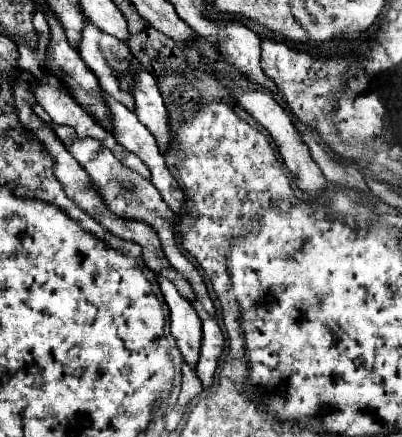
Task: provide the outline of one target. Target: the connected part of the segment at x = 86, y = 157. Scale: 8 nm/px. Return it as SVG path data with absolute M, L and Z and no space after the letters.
M33 103L33 111L35 111L35 115L37 115L39 119L43 119L43 121L55 131L55 135L61 139L61 143L65 145L65 149L67 149L67 151L79 161L79 165L87 171L87 175L91 177L91 181L93 181L93 185L97 187L99 195L103 197L103 203L107 205L107 209L109 209L113 215L117 215L117 217L121 217L121 219L131 219L131 221L147 223L149 227L153 227L153 229L157 231L157 235L159 235L159 239L161 239L161 245L163 245L163 251L165 251L165 257L167 257L167 261L171 263L171 267L177 269L183 277L189 279L189 283L191 283L191 287L193 287L197 299L203 303L203 307L209 311L209 315L215 315L215 307L213 307L213 301L211 301L211 297L209 297L209 293L207 293L207 287L205 287L205 283L203 283L203 277L199 275L199 271L195 269L195 265L193 265L187 257L183 257L183 253L177 249L175 229L173 229L173 223L177 221L177 219L175 219L175 213L167 207L167 203L163 203L163 199L161 199L159 191L153 187L153 183L151 183L149 179L143 179L139 173L135 173L135 171L123 167L123 165L113 157L113 153L101 145L101 141L91 139L91 137L81 139L81 137L77 137L75 129L71 129L71 127L67 127L67 125L55 125L55 123L49 119L49 115L43 111L43 107L39 107L39 103Z

